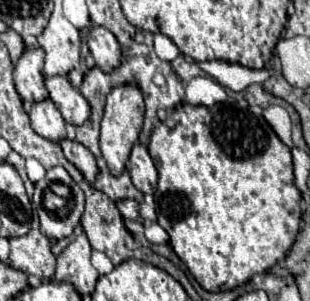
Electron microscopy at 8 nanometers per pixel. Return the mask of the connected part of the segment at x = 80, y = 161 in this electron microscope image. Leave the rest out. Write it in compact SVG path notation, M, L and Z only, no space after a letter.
M60 139L60 147L66 155L66 159L70 163L74 163L86 177L86 181L94 181L94 175L98 173L98 165L96 165L96 159L94 155L90 153L90 149L86 149L82 143L78 141L72 141L72 139Z

